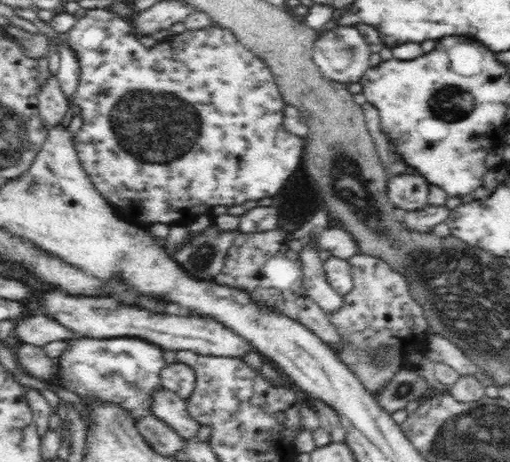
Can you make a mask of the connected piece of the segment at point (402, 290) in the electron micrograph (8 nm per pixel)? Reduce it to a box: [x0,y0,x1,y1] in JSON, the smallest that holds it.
[328,252,429,393]

